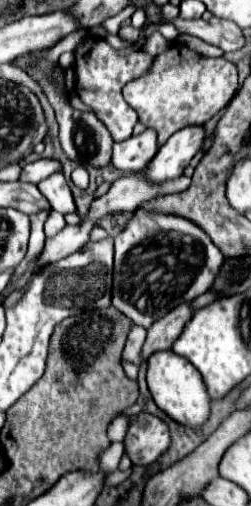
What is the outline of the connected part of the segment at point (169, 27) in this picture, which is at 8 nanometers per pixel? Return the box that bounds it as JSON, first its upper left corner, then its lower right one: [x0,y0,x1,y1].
[143,24,180,44]

